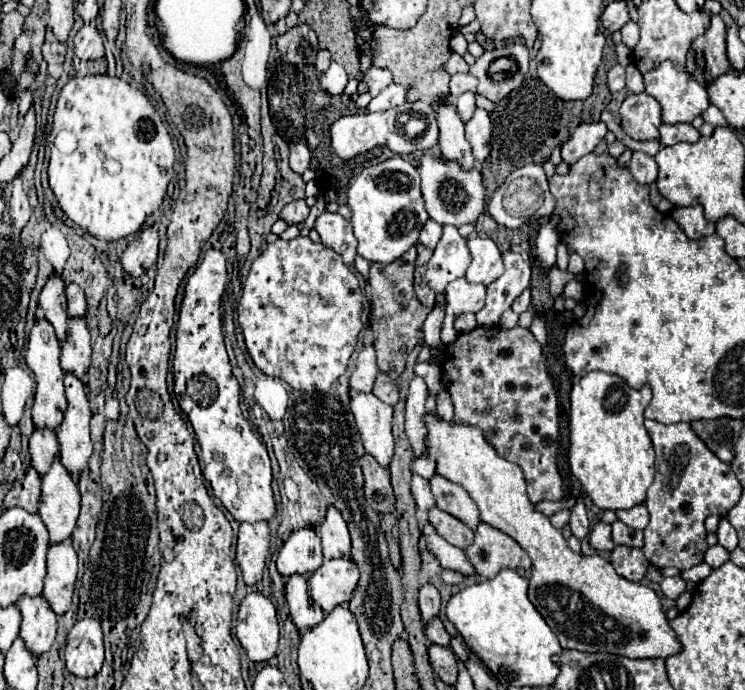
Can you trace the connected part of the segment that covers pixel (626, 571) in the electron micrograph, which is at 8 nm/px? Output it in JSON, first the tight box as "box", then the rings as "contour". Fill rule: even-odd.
{"box":[610,546,648,582],"contour":[[[614,546],[614,550],[610,552],[610,562],[614,566],[614,570],[632,580],[632,582],[640,582],[646,576],[648,570],[648,560],[642,552],[642,548],[630,548],[630,546]]]}

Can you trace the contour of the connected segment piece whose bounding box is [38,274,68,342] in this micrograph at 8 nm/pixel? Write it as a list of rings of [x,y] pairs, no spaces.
[[[52,276],[46,286],[42,288],[42,294],[40,294],[40,308],[46,316],[46,320],[54,326],[54,332],[56,332],[56,338],[60,342],[66,340],[66,320],[68,320],[68,314],[66,314],[66,296],[64,296],[64,282],[60,276]]]

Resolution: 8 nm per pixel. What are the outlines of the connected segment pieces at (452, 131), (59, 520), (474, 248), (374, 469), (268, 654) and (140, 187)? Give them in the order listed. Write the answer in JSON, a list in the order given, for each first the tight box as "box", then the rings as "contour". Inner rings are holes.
[{"box":[438,100,476,170],"contour":[[[440,100],[438,106],[438,126],[440,126],[440,150],[444,160],[456,160],[460,168],[472,170],[476,160],[472,156],[470,142],[464,136],[464,122],[460,120],[452,100]]]},{"box":[38,458,80,544],"contour":[[[56,458],[50,472],[42,478],[42,494],[40,494],[40,506],[38,506],[38,516],[42,518],[42,522],[50,532],[50,544],[60,544],[72,536],[72,530],[78,520],[78,512],[80,512],[78,486],[70,478],[68,470],[60,464],[60,458]]]},{"box":[464,236,504,286],"contour":[[[472,236],[472,238],[468,238],[468,250],[472,256],[472,262],[464,276],[468,282],[480,282],[480,284],[488,286],[498,276],[502,276],[502,272],[504,272],[502,254],[500,254],[498,246],[494,244],[494,240]]]},{"box":[360,454,394,514],"contour":[[[364,454],[360,458],[360,466],[364,472],[366,504],[378,514],[394,512],[394,492],[390,486],[388,468],[380,466],[370,454]]]},{"box":[236,592,278,662],"contour":[[[252,592],[248,594],[238,612],[236,636],[252,662],[268,662],[278,648],[278,618],[270,598]]]},{"box":[48,51,174,240],"contour":[[[110,51],[98,59],[99,74],[72,78],[60,92],[50,132],[48,180],[62,212],[82,230],[98,240],[120,240],[142,228],[146,218],[158,210],[174,176],[174,146],[166,126],[148,98],[121,77]]]}]

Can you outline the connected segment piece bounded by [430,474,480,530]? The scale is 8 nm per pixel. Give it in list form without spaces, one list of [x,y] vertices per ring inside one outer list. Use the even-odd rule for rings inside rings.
[[[438,474],[430,480],[430,486],[432,486],[432,494],[436,496],[436,506],[440,510],[452,514],[454,518],[462,520],[468,528],[476,530],[476,526],[480,524],[478,508],[462,486],[454,484]]]

